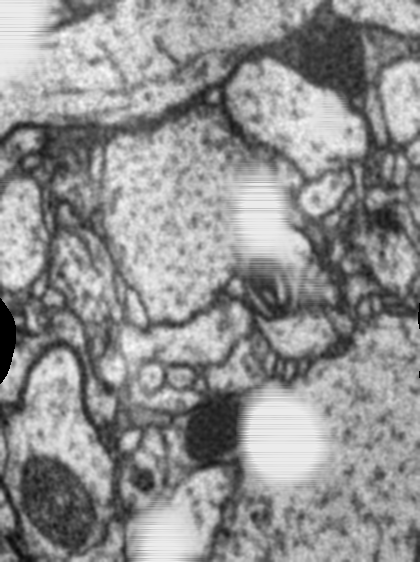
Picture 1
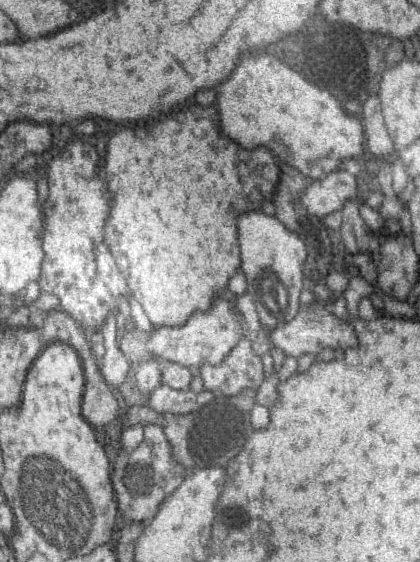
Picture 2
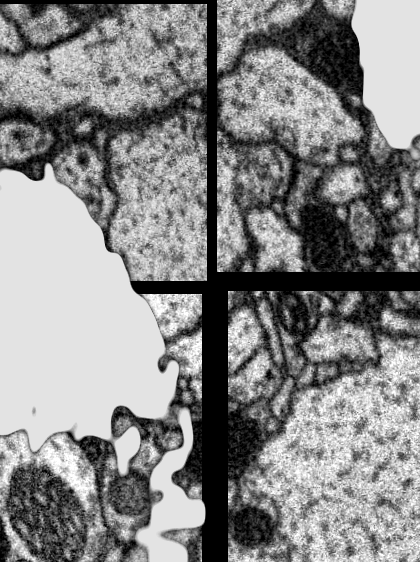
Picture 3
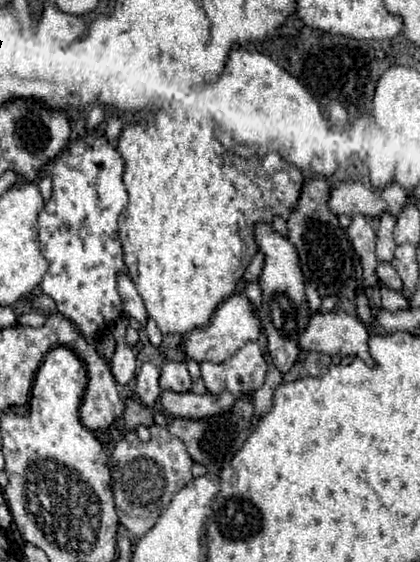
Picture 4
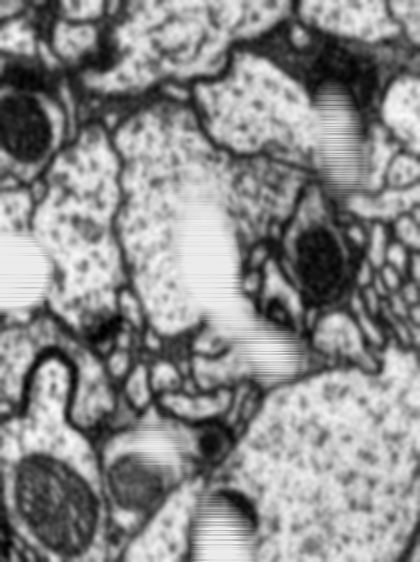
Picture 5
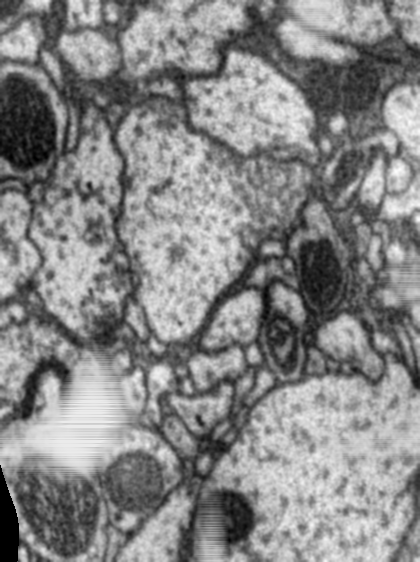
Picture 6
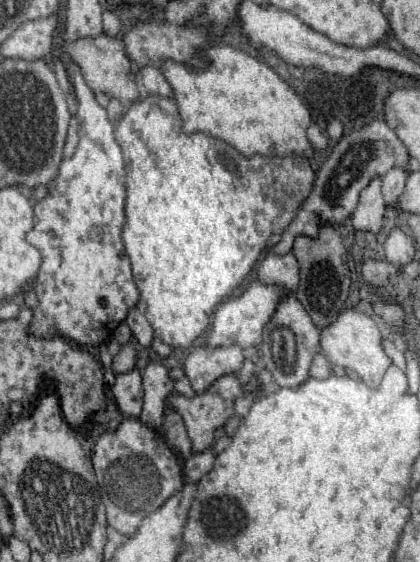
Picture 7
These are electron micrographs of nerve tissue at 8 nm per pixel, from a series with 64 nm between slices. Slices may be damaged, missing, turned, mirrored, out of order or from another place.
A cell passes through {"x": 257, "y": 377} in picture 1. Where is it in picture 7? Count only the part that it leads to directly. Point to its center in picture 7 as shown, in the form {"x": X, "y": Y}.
{"x": 205, "y": 365}

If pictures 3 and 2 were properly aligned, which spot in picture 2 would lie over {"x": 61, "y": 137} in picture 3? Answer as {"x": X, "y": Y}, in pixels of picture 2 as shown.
{"x": 64, "y": 133}

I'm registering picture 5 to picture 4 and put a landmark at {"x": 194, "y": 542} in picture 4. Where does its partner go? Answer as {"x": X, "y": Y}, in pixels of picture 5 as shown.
{"x": 187, "y": 540}

